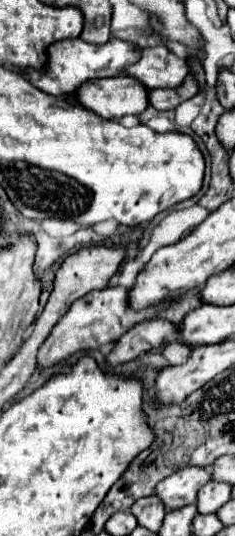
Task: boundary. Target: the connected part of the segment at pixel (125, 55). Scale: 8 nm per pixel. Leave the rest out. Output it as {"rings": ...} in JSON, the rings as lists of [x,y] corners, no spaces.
{"rings":[[[115,37],[103,45],[85,43],[83,39],[65,39],[59,43],[53,43],[47,53],[49,53],[49,63],[45,71],[27,71],[25,75],[35,87],[45,89],[45,93],[51,93],[51,95],[75,93],[79,85],[83,85],[85,81],[121,75],[129,65],[133,65],[141,57],[139,45],[123,39],[115,39]]]}

